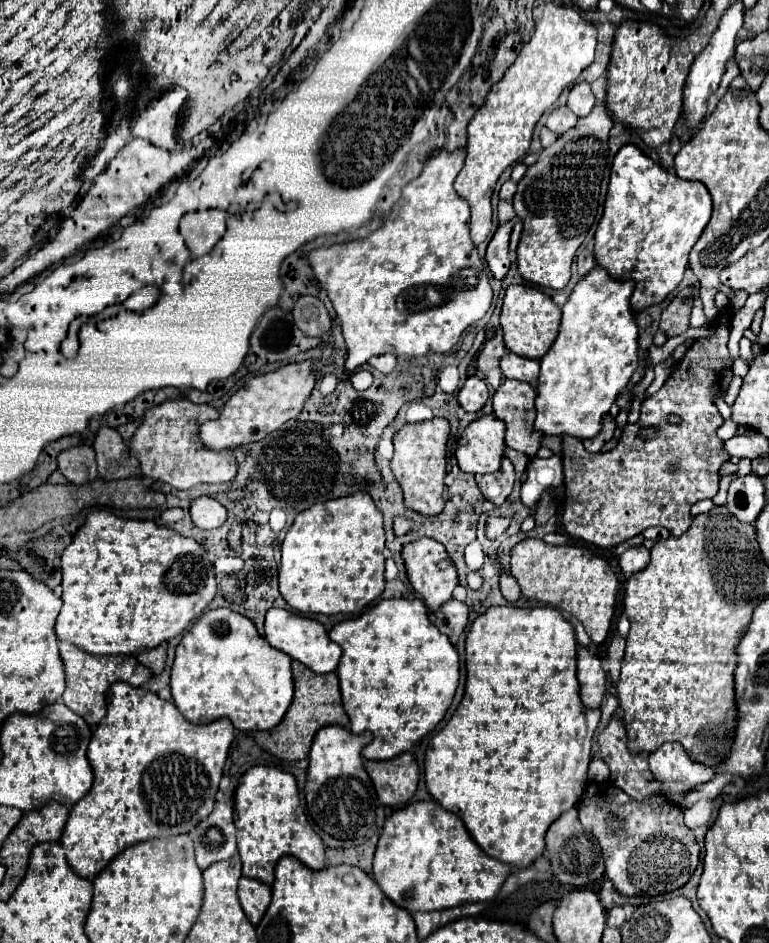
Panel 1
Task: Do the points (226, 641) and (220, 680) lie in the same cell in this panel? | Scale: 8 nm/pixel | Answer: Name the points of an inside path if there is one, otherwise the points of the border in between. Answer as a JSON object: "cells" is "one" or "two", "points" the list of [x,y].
{"cells":"one","points":[[226,661]]}

